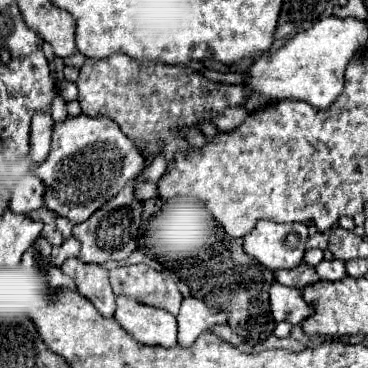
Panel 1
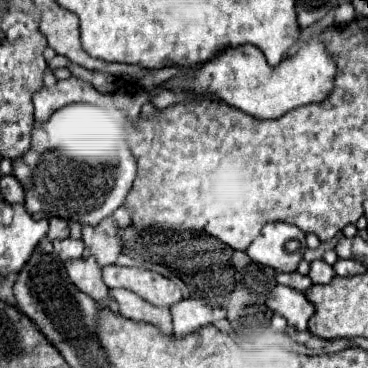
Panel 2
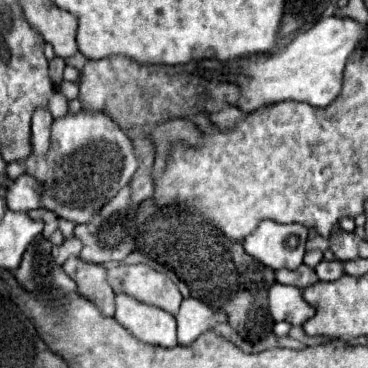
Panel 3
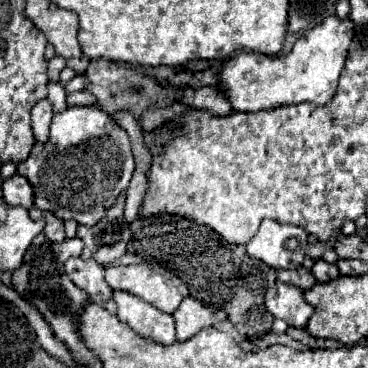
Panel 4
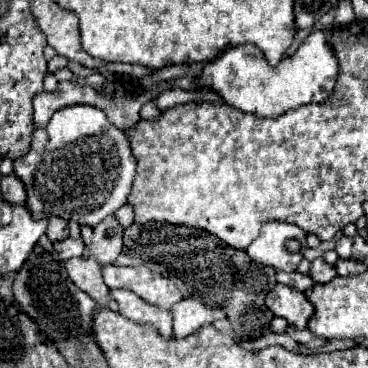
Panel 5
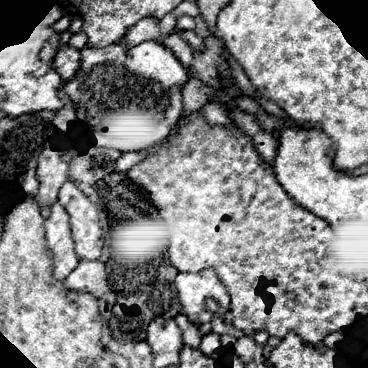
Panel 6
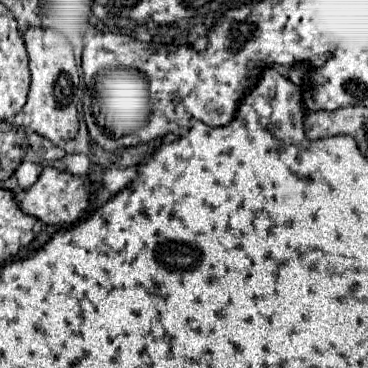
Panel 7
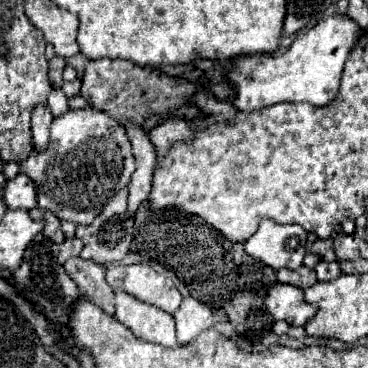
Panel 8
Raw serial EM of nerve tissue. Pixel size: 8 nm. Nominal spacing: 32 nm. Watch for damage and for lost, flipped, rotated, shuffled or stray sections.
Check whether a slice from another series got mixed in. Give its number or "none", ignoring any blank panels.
7

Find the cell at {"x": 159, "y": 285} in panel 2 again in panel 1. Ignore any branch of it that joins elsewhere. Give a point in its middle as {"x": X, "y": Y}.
{"x": 148, "y": 287}

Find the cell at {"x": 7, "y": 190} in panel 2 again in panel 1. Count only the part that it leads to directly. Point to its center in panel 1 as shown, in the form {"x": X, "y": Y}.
{"x": 29, "y": 195}

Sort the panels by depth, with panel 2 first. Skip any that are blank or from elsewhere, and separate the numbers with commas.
2, 5, 6, 4, 8, 3, 1

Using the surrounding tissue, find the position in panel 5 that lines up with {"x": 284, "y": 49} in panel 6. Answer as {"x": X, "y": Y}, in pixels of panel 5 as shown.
{"x": 150, "y": 20}

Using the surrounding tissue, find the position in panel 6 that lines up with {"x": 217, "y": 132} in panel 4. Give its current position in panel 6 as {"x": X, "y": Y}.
{"x": 245, "y": 174}

